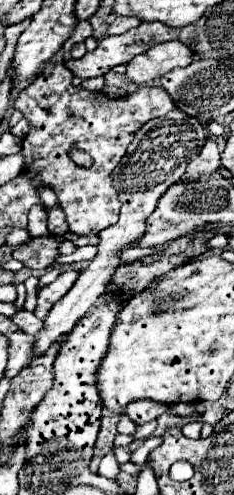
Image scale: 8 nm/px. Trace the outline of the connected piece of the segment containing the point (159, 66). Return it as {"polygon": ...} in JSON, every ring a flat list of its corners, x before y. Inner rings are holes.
{"polygon":[[167,41,151,47,149,51,127,63,127,79,143,85,175,67,187,67,193,61,193,51,183,41]]}

